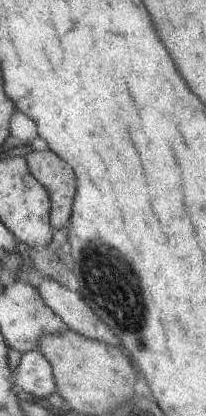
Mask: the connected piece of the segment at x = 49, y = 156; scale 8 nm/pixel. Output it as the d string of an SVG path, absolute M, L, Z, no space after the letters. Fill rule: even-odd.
M33 150L24 156L31 175L43 185L50 197L50 226L60 229L71 217L71 201L75 195L75 175L73 169L59 159L53 151Z

